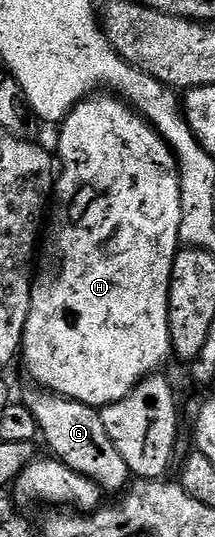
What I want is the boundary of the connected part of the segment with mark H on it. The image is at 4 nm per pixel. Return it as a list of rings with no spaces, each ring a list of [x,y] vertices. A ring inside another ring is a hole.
[[[89,95],[83,98],[68,112],[59,129],[58,176],[54,181],[54,200],[50,205],[52,222],[49,225],[47,222],[46,232],[42,237],[42,248],[38,253],[38,264],[35,266],[32,278],[30,311],[24,328],[22,361],[24,357],[24,365],[39,388],[46,389],[49,393],[56,393],[60,397],[68,397],[83,405],[103,407],[118,403],[126,395],[130,395],[132,388],[145,377],[155,374],[159,370],[156,368],[172,353],[168,326],[168,292],[174,259],[182,245],[180,174],[173,169],[174,158],[169,152],[168,142],[157,133],[149,121],[144,120],[119,96]]]

